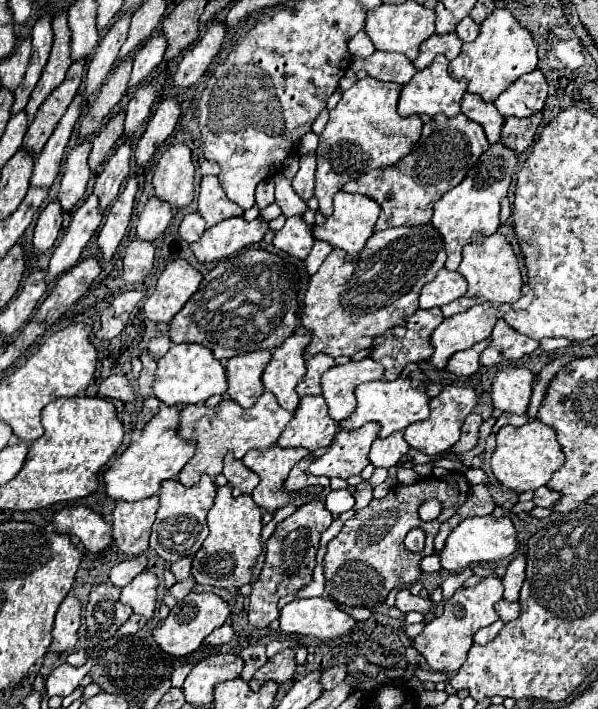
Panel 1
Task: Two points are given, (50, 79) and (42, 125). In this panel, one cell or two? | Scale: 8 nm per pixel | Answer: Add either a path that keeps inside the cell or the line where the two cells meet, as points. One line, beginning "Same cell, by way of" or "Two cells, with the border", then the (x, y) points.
Two cells, with the border (29, 124), (33, 122), (41, 104), (45, 102), (49, 94), (61, 85), (72, 62)

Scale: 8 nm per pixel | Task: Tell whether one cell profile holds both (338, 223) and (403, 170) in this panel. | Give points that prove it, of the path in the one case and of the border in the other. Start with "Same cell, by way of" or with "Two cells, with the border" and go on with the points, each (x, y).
Two cells, with the border (342, 191), (369, 196), (369, 198), (376, 200), (381, 205), (381, 215), (376, 223), (376, 231)

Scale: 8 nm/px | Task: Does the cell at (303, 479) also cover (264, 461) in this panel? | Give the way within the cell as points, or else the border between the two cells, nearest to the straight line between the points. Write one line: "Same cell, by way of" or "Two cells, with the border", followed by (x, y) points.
Two cells, with the border (310, 456), (303, 458), (298, 464), (293, 466), (285, 484), (286, 489), (288, 491), (297, 491), (309, 486), (322, 486)

